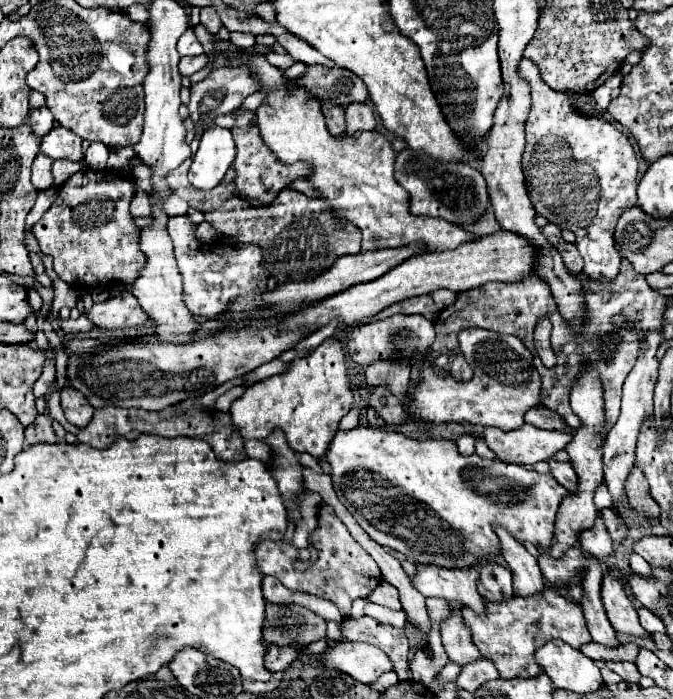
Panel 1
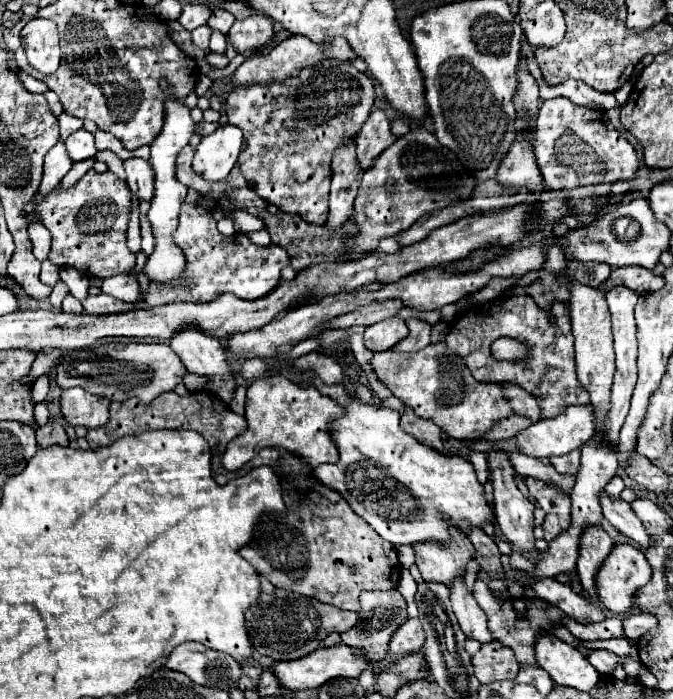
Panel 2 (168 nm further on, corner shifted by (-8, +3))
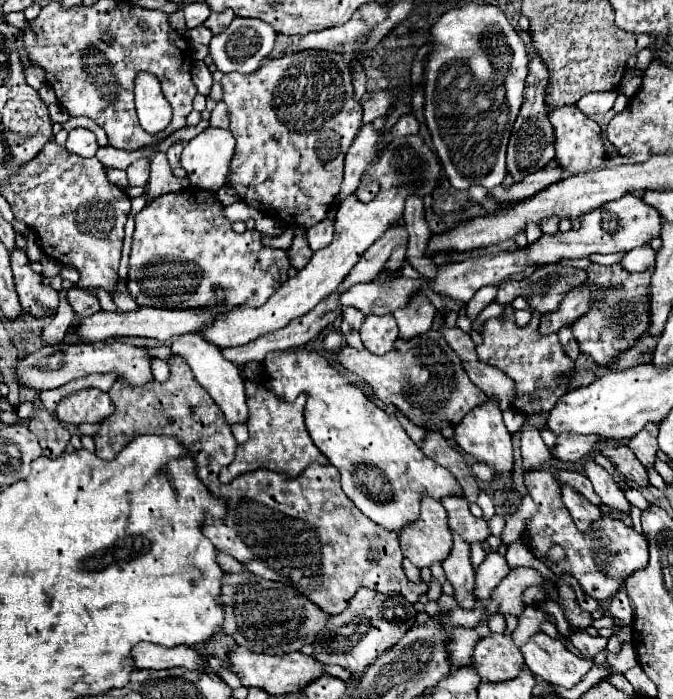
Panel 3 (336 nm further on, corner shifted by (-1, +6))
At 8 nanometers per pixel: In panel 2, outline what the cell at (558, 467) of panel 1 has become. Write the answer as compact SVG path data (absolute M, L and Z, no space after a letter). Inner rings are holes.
M570 451L564 457L552 457L550 463L558 469L558 473L576 475L578 467L580 467L580 451Z

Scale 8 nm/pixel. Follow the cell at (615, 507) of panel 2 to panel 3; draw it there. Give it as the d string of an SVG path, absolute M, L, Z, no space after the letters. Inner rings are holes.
M587 462L585 464L585 474L593 484L595 494L601 498L603 504L607 504L613 510L619 510L623 514L631 514L631 504L629 500L623 496L623 492L619 490L617 482L613 476L609 476L601 466L597 466L595 462Z

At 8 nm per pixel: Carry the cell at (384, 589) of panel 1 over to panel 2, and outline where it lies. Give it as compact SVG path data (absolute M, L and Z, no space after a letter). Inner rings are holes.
M392 589L392 591L368 591L360 595L362 609L358 611L358 623L354 625L354 631L342 633L342 643L350 645L354 649L364 649L368 655L378 653L378 649L384 649L384 641L392 639L392 633L408 619L406 613L406 601L404 597Z

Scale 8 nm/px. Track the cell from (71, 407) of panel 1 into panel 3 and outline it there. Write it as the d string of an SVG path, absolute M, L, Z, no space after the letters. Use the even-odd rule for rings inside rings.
M99 388L79 390L63 398L55 410L55 416L65 424L83 424L83 422L101 422L113 414L113 402L107 392Z

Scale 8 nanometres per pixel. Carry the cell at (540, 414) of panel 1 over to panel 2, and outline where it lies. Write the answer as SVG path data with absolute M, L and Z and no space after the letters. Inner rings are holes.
M502 383L502 387L504 387L504 397L506 401L510 401L510 407L514 413L524 415L532 421L538 421L538 403L530 393L526 393L522 387L514 383Z

